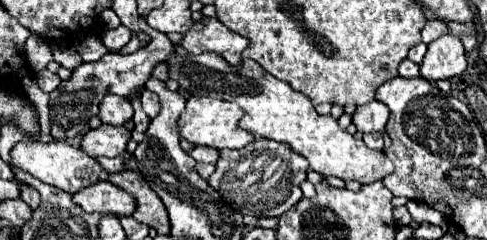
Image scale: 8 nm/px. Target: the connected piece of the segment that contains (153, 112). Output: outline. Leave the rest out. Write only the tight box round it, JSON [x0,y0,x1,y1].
[142,89,160,119]

